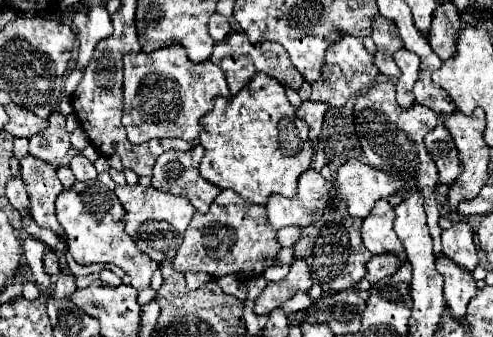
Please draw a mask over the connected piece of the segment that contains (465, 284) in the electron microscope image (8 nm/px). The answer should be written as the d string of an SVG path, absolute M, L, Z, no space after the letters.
M445 254L435 258L437 270L443 274L445 278L445 302L451 310L453 318L463 320L465 310L467 310L467 302L475 296L477 286L475 286L475 278L469 270L457 266L453 260L445 258Z

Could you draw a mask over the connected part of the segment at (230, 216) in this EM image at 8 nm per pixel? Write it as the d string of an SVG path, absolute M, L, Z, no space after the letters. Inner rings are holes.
M221 190L209 212L193 214L185 240L171 264L173 270L179 272L205 272L215 278L227 274L253 278L275 264L279 248L281 246L277 244L275 230L265 224L265 206L245 202L235 190Z

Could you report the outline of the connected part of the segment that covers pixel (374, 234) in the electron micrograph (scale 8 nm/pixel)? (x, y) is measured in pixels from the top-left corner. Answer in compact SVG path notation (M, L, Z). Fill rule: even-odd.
M391 194L387 198L381 198L371 214L367 218L363 218L363 226L361 226L361 236L363 236L363 244L371 254L383 254L383 252L393 252L399 256L401 262L405 262L403 258L403 246L399 246L399 238L393 230L393 218L395 212L393 208L401 202L399 194Z

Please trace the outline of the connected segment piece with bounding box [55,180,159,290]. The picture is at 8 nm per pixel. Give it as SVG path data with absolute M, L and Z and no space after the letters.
M77 180L71 188L63 190L57 196L55 206L57 206L57 218L67 234L69 254L75 258L75 262L115 264L125 274L131 276L131 284L137 290L145 290L151 284L151 274L159 268L159 264L155 264L145 252L141 252L131 240L131 236L125 234L123 222L121 222L123 206L113 190L109 190L99 180L91 180L87 184Z

